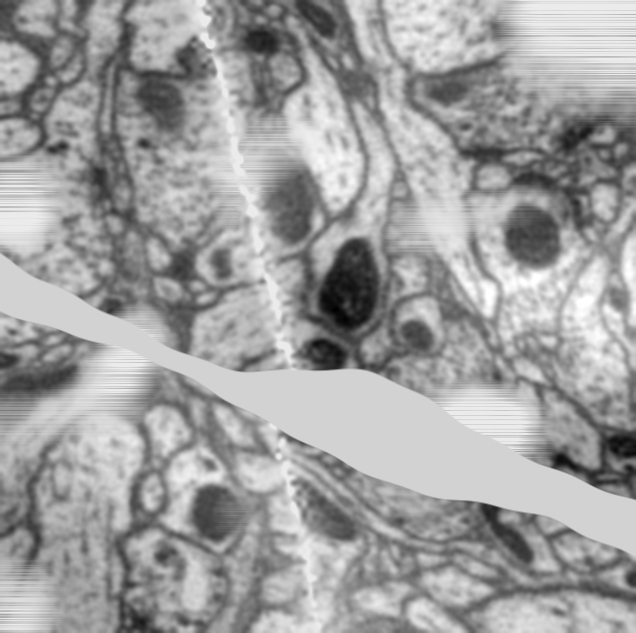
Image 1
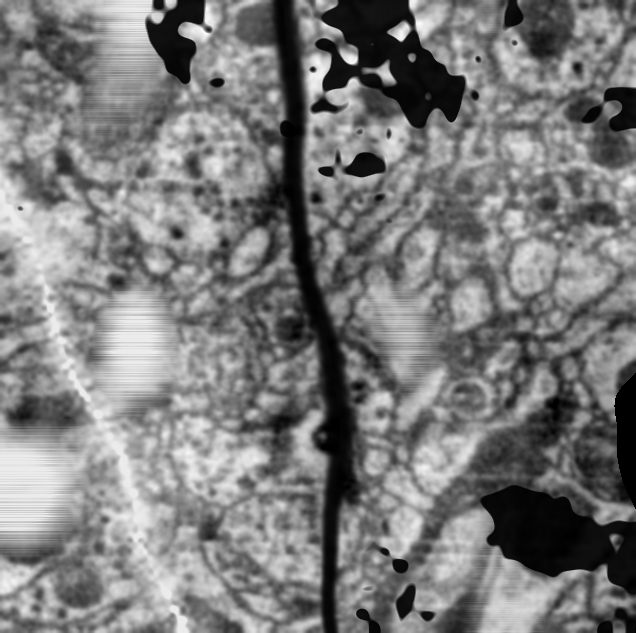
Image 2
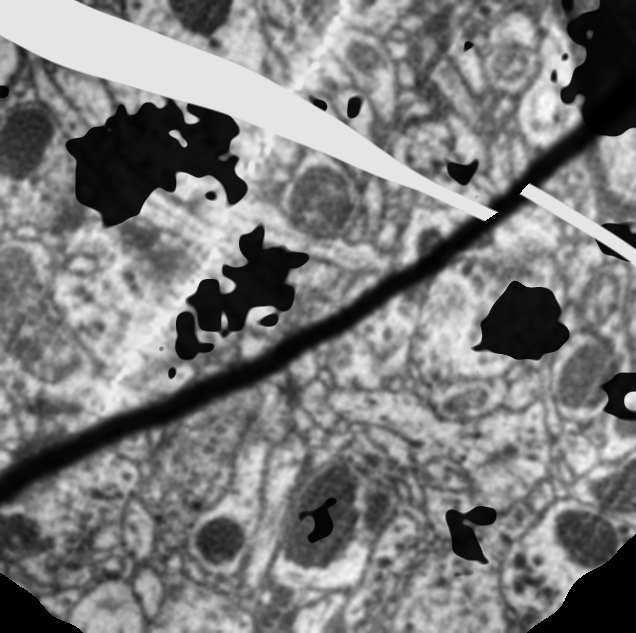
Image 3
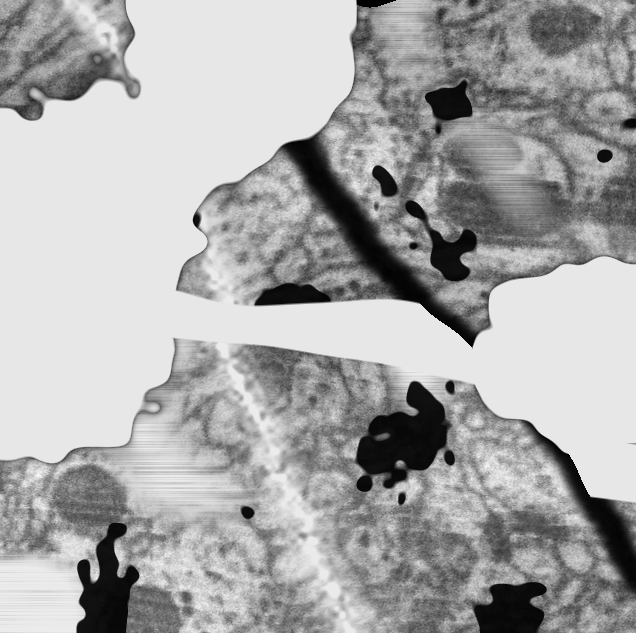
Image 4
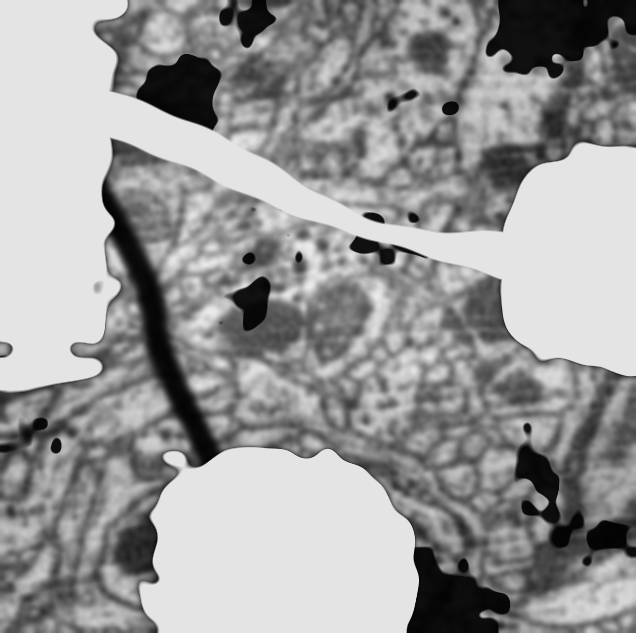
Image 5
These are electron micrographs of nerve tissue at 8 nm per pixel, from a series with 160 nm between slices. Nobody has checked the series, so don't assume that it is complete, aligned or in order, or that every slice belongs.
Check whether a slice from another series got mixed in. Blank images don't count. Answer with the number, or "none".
1

